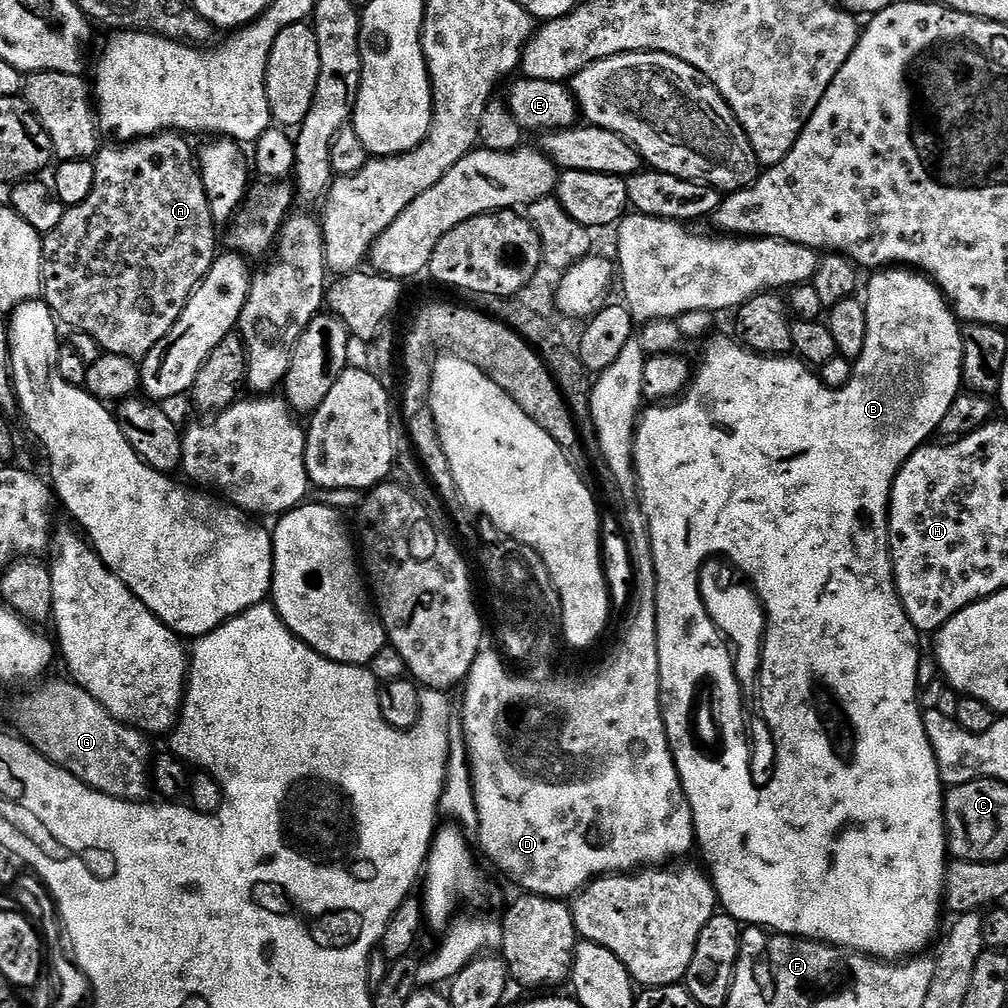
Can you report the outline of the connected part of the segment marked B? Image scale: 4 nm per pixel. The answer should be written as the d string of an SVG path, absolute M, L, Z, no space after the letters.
M892 266L892 267L889 267L889 268L888 268L888 269L887 269L887 270L880 270L880 271L877 271L877 272L876 272L876 273L875 273L875 275L873 275L873 276L876 276L876 277L874 277L874 278L873 278L873 280L872 280L872 281L870 281L870 282L869 282L869 284L868 284L868 296L867 296L867 295L866 295L866 303L865 303L865 305L864 305L864 309L865 309L865 310L866 310L866 330L867 330L867 331L868 331L868 333L867 333L867 334L866 334L866 346L865 346L865 347L864 347L864 349L863 349L863 350L862 350L862 354L861 354L861 355L860 355L860 356L859 356L859 357L858 357L858 359L856 359L856 360L855 360L855 361L854 361L854 367L853 367L853 370L852 370L852 377L851 377L851 378L850 378L850 379L848 379L848 383L847 383L847 384L845 384L845 385L843 385L843 386L840 386L840 387L837 387L837 388L835 388L835 387L832 387L832 386L829 386L829 385L827 385L827 384L823 384L823 382L822 382L822 381L820 381L820 377L819 377L819 375L817 375L817 373L816 373L816 372L815 372L815 371L813 371L813 369L812 369L812 368L811 368L811 367L809 367L809 365L807 365L807 364L805 364L805 363L804 363L804 361L803 361L803 360L801 360L801 359L799 359L799 358L789 358L789 357L788 357L788 356L759 356L759 355L758 355L758 353L757 353L757 352L751 352L751 350L750 350L750 349L748 349L748 348L745 348L745 347L744 347L744 345L743 345L743 344L741 344L741 343L740 343L740 341L739 341L739 340L737 340L737 339L735 339L735 338L733 338L733 337L732 337L732 336L731 336L731 335L728 335L728 336L729 336L729 337L728 337L728 336L716 336L716 335L713 335L713 336L712 336L712 337L711 337L711 339L709 339L709 340L708 340L708 341L707 341L707 344L708 344L708 343L709 343L709 344L708 344L708 349L706 349L706 350L705 350L705 352L704 352L704 360L705 360L705 362L706 362L706 363L708 363L708 364L704 364L704 365L702 365L702 366L701 366L701 368L699 368L699 367L697 367L697 368L696 368L696 369L695 369L695 372L694 372L694 375L693 375L693 378L692 378L692 383L691 383L691 384L689 384L689 385L688 385L688 387L687 387L687 389L686 389L686 391L685 391L685 393L684 393L684 395L683 395L683 396L681 396L681 397L679 397L679 398L677 398L677 399L675 399L675 400L673 400L673 401L671 401L671 402L660 402L660 403L657 403L657 404L656 404L656 405L655 405L655 406L652 406L652 407L649 407L649 408L652 408L652 409L650 409L650 410L649 410L649 412L648 412L648 409L647 409L647 411L645 411L645 412L644 412L644 413L643 413L643 415L641 415L641 417L640 417L640 419L639 419L639 421L638 421L638 423L637 423L637 425L636 425L636 441L635 441L635 442L634 442L634 454L633 454L633 455L632 455L632 463L633 463L633 464L635 464L635 466L636 466L636 487L637 487L637 489L638 489L638 497L639 497L639 496L640 496L640 501L638 501L638 504L639 504L639 507L640 507L640 508L641 508L641 509L642 509L642 511L643 511L643 514L644 514L644 518L645 518L645 520L647 520L647 521L648 521L648 541L649 541L649 542L651 542L651 543L652 543L652 557L653 557L653 558L654 558L654 566L655 566L655 567L656 567L656 629L657 629L657 630L658 630L658 666L659 666L659 667L660 667L660 713L661 713L661 714L663 714L663 716L664 716L664 725L665 725L665 726L666 726L666 734L667 734L667 735L668 735L668 745L669 745L669 746L670 746L670 750L671 750L671 751L672 751L672 757L673 757L673 758L674 758L674 762L675 762L675 763L676 763L676 769L677 769L677 770L678 770L678 778L679 778L679 779L680 779L680 781L681 781L681 782L682 782L682 790L683 790L683 791L684 791L684 793L685 793L685 794L686 794L686 798L687 798L687 799L688 799L688 801L689 801L689 802L690 802L690 810L691 810L691 811L692 811L692 817L693 817L693 818L694 818L694 826L695 826L695 827L696 827L696 844L697 844L697 845L698 845L698 852L699 852L699 848L700 848L700 852L701 852L701 854L702 854L702 855L704 855L704 860L705 860L705 862L706 862L706 863L708 863L708 868L707 868L707 867L706 867L706 872L707 872L707 875L708 875L708 876L709 876L709 877L710 877L710 879L711 879L711 881L712 881L712 885L713 885L713 886L715 886L715 887L716 887L716 895L717 895L717 897L718 897L718 904L719 904L719 907L720 907L720 908L721 908L721 909L723 909L723 911L724 911L724 912L725 912L725 913L727 913L727 915L729 915L729 916L732 916L732 917L733 917L733 918L734 918L734 919L736 919L736 920L739 920L739 921L740 921L740 923L741 923L741 925L744 925L744 926L759 926L759 927L761 927L761 928L763 928L763 929L765 929L765 930L771 930L771 931L772 931L772 932L773 932L773 933L776 933L776 934L779 934L779 935L781 935L781 936L795 936L795 937L797 937L797 938L799 938L799 939L801 939L801 940L817 940L817 941L818 941L818 943L819 943L819 944L830 944L830 945L832 945L832 947L834 947L834 948L845 948L845 950L847 950L847 951L848 951L848 952L859 952L859 953L860 953L860 955L862 955L862 956L874 956L874 957L876 957L876 959L878 959L878 960L886 960L886 961L889 961L889 962L899 962L899 961L901 961L901 960L903 960L903 959L905 959L905 958L911 958L911 957L913 957L913 956L915 956L915 955L917 955L917 954L920 954L920 953L923 953L923 952L924 952L924 951L925 951L925 949L927 949L927 948L924 948L924 947L926 947L926 946L927 946L927 944L928 944L928 939L930 939L930 938L931 938L931 936L932 936L932 935L934 935L934 934L935 934L935 932L936 932L936 927L938 927L938 926L939 926L939 924L940 924L940 908L941 908L941 912L942 912L942 901L943 901L943 898L944 898L944 874L945 874L945 871L946 871L946 861L947 861L947 860L948 860L948 859L949 859L949 856L950 856L950 853L949 853L949 850L948 850L948 829L947 829L947 828L945 828L945 827L944 827L944 797L945 797L945 795L946 795L946 788L945 788L945 785L944 785L944 784L943 784L943 783L942 783L942 781L941 781L941 779L940 779L940 771L939 771L939 770L938 770L938 762L937 762L937 761L936 761L936 759L935 759L935 758L934 758L934 750L933 750L933 749L932 749L932 747L931 747L931 746L930 746L930 738L926 738L926 726L925 726L925 725L924 725L924 718L923 718L923 715L922 715L922 707L921 707L921 708L920 708L920 700L919 700L919 698L918 698L918 697L916 697L916 694L918 694L918 693L919 693L919 692L920 692L920 691L921 691L921 688L920 688L920 686L919 686L919 684L918 684L918 677L917 677L917 671L918 671L918 662L919 662L919 660L920 660L920 657L921 657L921 655L922 655L922 649L920 649L920 640L922 640L922 636L921 636L921 633L919 633L919 632L917 632L917 630L916 630L916 628L915 628L915 626L913 626L913 625L912 625L912 623L911 623L911 622L910 622L910 618L909 618L909 617L908 617L908 615L907 615L907 614L906 614L906 610L905 610L905 609L904 609L904 607L903 607L903 606L902 606L902 602L901 602L901 601L900 601L900 595L899 595L899 594L898 594L898 590L897 590L897 589L896 589L896 576L895 576L895 575L894 575L894 573L893 573L893 572L892 572L892 551L891 551L891 550L889 550L889 548L888 548L888 504L889 504L889 503L890 503L890 501L892 501L892 487L893 487L893 486L894 486L894 482L895 482L895 481L896 481L896 475L898 475L898 473L899 473L899 472L900 472L900 467L901 467L901 466L903 466L903 464L905 464L905 463L906 463L906 461L908 461L908 459L909 459L909 458L911 458L911 456L912 456L912 455L914 455L914 454L915 454L915 452L917 452L917 451L918 451L918 450L919 450L919 449L920 449L920 448L923 448L923 447L924 447L924 445L925 445L925 444L927 444L927 443L929 443L929 441L931 441L931 440L932 440L932 439L933 439L933 437L935 437L935 436L936 436L936 435L937 435L937 432L938 432L938 429L939 429L939 427L940 427L940 423L941 423L941 422L942 422L942 418L946 418L946 410L950 410L950 406L951 406L951 405L952 405L952 403L953 403L953 402L954 402L954 398L955 398L955 397L956 397L956 396L958 396L958 395L961 395L961 392L962 392L962 381L961 381L961 378L960 378L960 366L961 366L961 364L962 364L962 338L961 338L961 337L960 337L960 329L961 329L961 327L962 327L962 324L961 324L961 321L960 321L960 320L959 320L959 319L958 319L958 317L957 317L957 315L956 315L956 313L955 313L955 311L953 311L953 309L952 309L952 308L951 308L951 307L950 307L950 305L949 305L949 303L948 303L948 301L947 301L947 300L945 300L945 298L944 298L944 293L943 293L943 292L941 292L941 291L940 291L940 289L939 289L939 288L937 288L937 287L936 287L936 285L935 285L935 284L933 284L933 283L932 283L932 281L931 281L931 280L929 280L929 279L928 279L928 277L927 277L927 276L925 276L925 275L923 275L923 274L921 274L921 273L919 273L919 272L917 272L917 271L915 271L915 270L909 270L909 269L907 269L907 268L905 268L905 267L903 267L903 266Z

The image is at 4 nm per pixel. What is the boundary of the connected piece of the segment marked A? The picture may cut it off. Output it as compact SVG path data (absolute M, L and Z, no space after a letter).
M160 132L156 136L142 136L139 140L120 142L115 146L105 147L96 153L94 167L96 173L92 179L92 189L81 204L73 204L65 211L62 222L54 226L54 230L43 237L42 246L42 286L40 287L42 299L48 309L56 315L61 325L69 324L76 332L85 332L98 342L101 353L122 354L126 358L140 362L162 338L166 338L168 331L178 322L186 302L194 294L196 287L204 281L204 276L216 261L217 224L212 221L210 202L204 189L204 183L198 171L197 161L194 159L194 148L187 144L185 137L179 132Z

